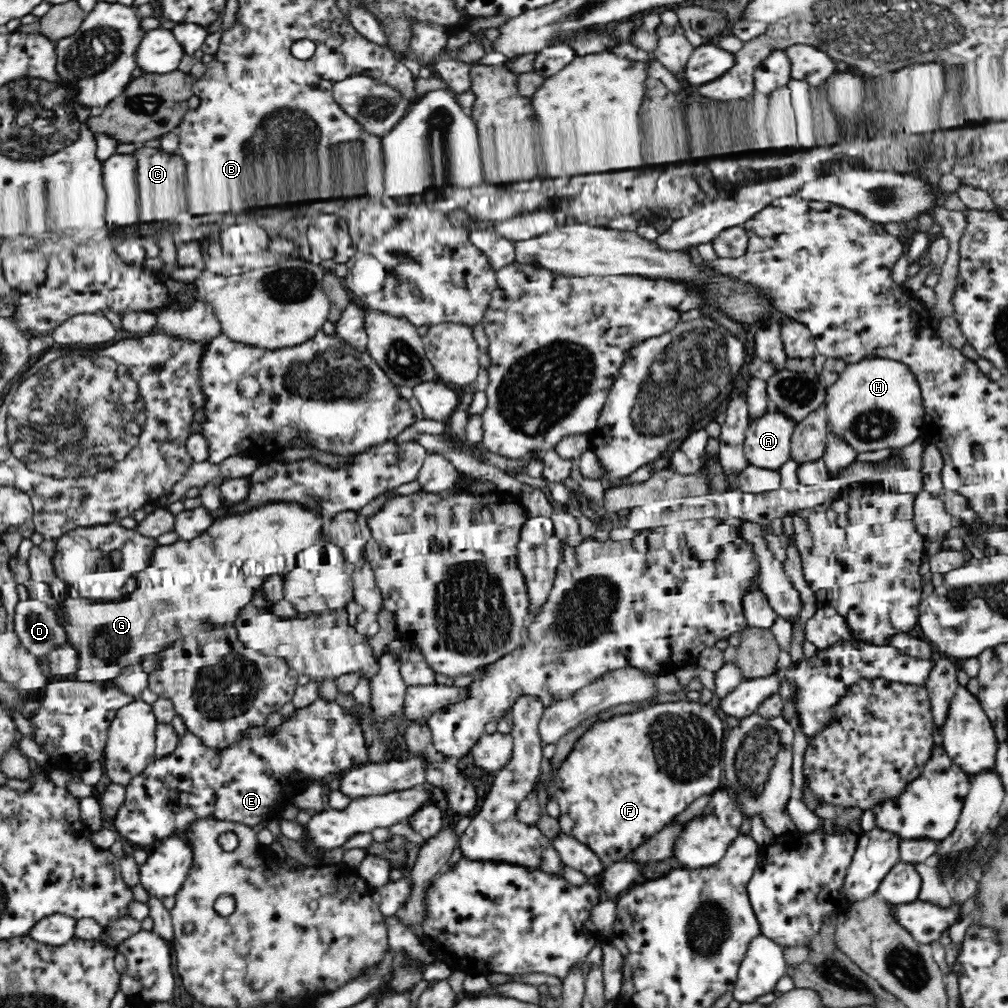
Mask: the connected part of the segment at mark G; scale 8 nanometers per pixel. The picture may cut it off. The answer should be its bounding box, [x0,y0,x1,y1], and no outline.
[56,501,328,682]

